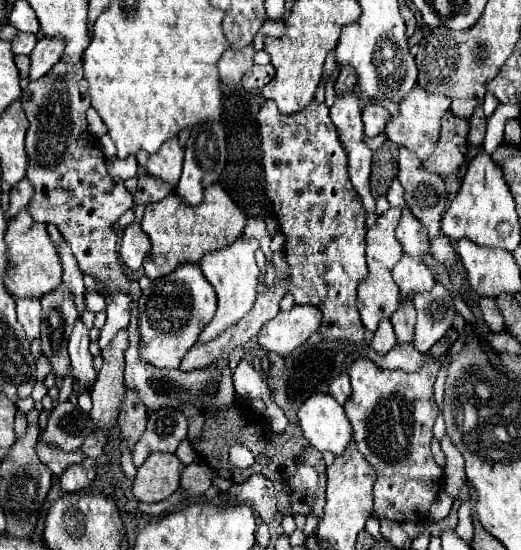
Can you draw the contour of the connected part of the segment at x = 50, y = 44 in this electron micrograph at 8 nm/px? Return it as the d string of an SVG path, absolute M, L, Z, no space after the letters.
M40 37L30 53L30 81L46 75L62 57L62 39Z

